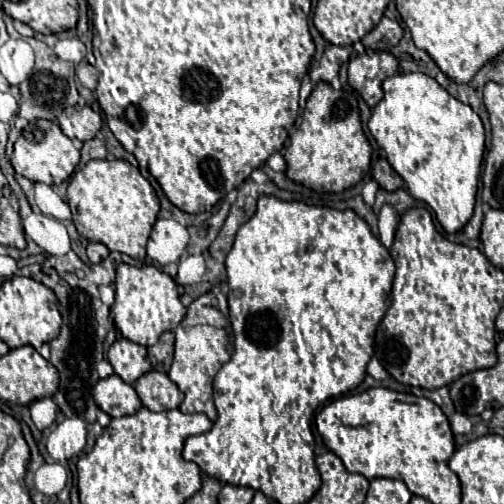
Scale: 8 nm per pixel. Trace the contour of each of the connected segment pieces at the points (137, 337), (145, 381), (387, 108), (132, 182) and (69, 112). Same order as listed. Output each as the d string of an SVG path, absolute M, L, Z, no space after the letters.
M120 264L116 268L116 300L112 304L112 314L116 328L124 338L148 348L156 344L162 332L174 330L180 324L180 320L186 316L186 308L180 302L176 282L156 266L150 264L134 268Z
M150 370L144 376L140 376L134 388L136 388L136 394L140 396L140 402L152 412L178 408L184 400L184 394L168 378L168 374L162 374L156 370Z
M420 72L394 74L384 80L382 90L384 98L368 120L370 134L384 148L390 166L406 182L408 192L434 210L444 232L460 232L472 216L484 156L480 116Z
M90 160L68 184L68 206L78 234L88 242L102 242L108 250L144 260L146 242L158 218L160 204L150 182L126 160Z
M68 106L58 118L58 124L68 138L86 142L98 134L102 118L90 106Z

